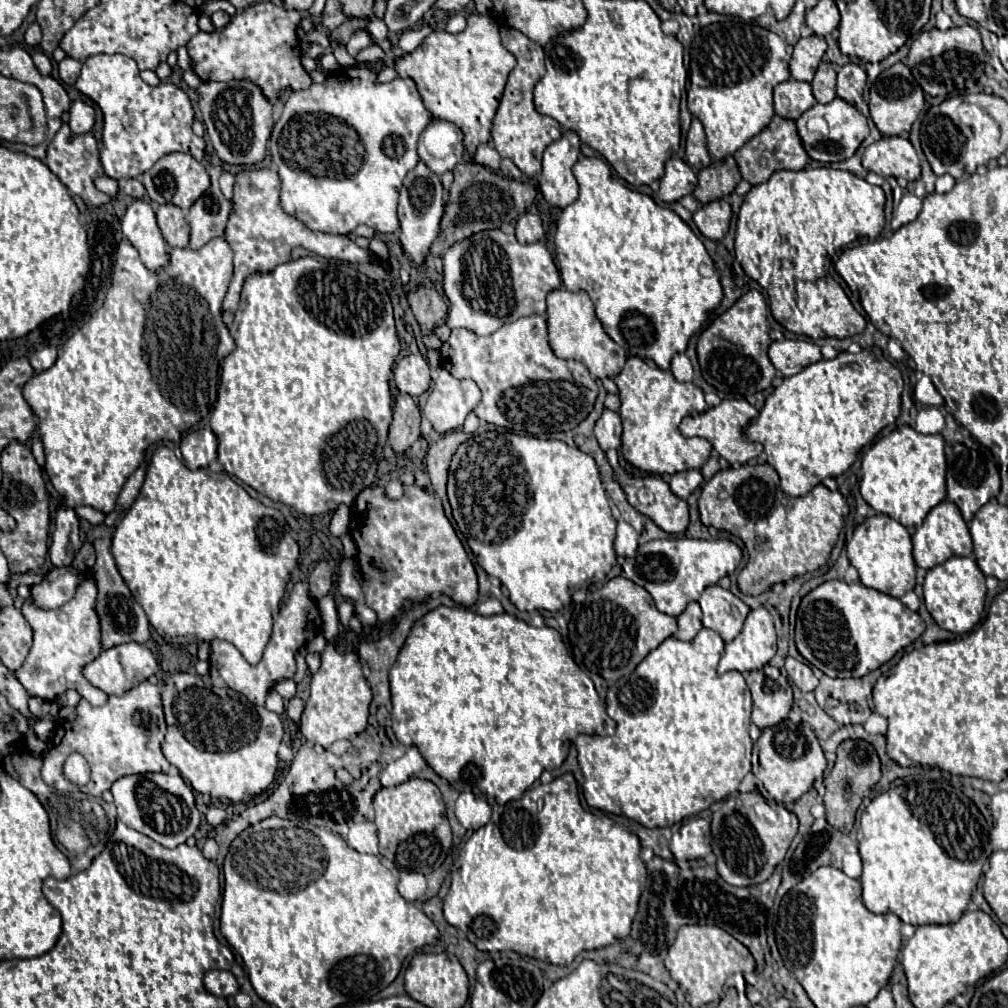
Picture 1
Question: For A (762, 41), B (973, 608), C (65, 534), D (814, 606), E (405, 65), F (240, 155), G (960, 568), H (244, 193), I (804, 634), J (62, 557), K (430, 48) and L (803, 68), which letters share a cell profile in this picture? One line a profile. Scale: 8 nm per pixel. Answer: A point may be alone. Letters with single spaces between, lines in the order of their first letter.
A
B G
C J
D I
E K
F
H
L

